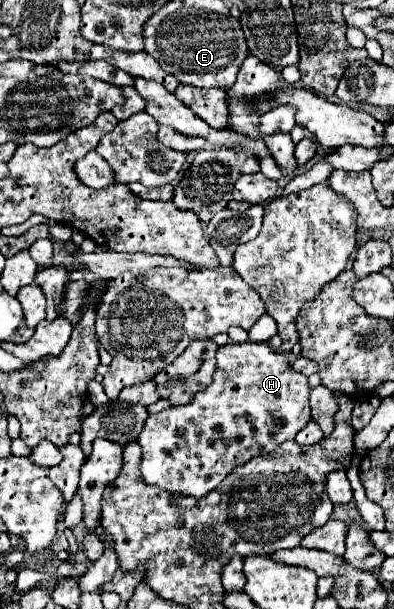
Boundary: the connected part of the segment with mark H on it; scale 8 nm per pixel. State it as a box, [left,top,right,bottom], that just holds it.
[138,342,310,496]

